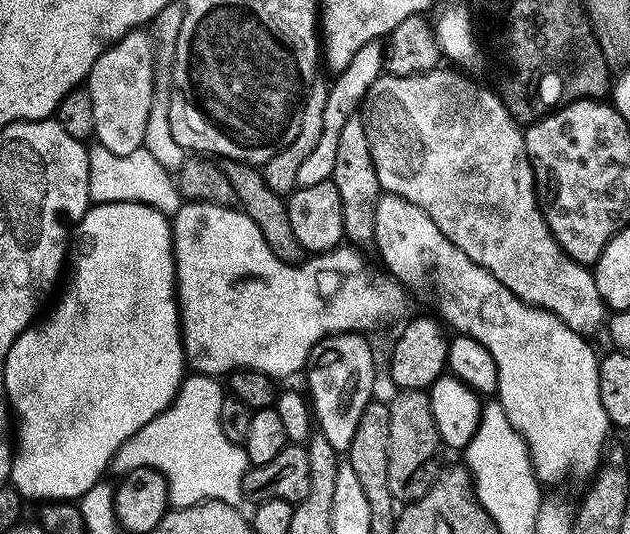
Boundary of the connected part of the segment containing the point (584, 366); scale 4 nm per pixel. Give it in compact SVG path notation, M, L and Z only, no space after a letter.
M386 193L380 194L377 205L375 206L375 237L374 246L379 246L379 253L383 257L383 263L388 272L399 281L412 283L413 286L423 291L427 287L427 283L431 287L435 287L435 291L439 294L439 311L438 314L445 320L448 328L456 327L454 330L461 335L473 337L481 345L485 345L485 349L489 349L489 353L493 357L493 361L497 365L497 381L499 389L497 392L497 402L503 406L505 413L509 417L509 421L513 425L513 429L519 431L519 436L527 442L528 445L533 444L533 458L531 460L531 468L535 470L535 478L540 484L559 483L567 474L576 475L577 478L587 481L594 476L599 470L605 459L605 448L608 446L607 430L609 424L607 414L601 405L601 393L599 392L599 359L595 351L590 347L588 340L584 336L578 335L573 329L569 329L562 321L549 311L542 311L539 307L530 307L525 301L521 301L509 289L505 289L505 285L501 285L501 281L497 281L497 277L493 277L493 273L489 273L481 265L477 265L465 254L461 249L457 249L457 245L453 245L453 241L449 237L445 237L445 233L441 233L441 229L437 229L437 225L431 219L431 215L417 206L417 204L405 201L396 195Z

